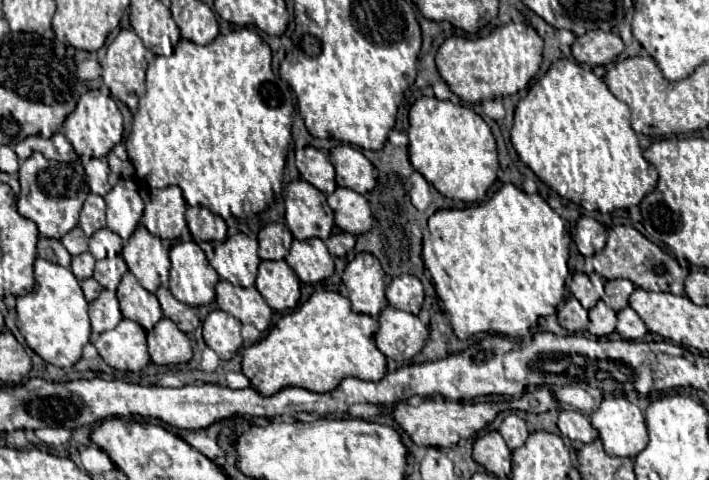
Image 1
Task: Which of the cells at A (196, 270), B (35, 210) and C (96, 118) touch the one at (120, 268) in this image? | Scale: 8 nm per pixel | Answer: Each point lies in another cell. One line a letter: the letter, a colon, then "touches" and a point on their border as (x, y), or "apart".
A: apart
B: apart
C: apart

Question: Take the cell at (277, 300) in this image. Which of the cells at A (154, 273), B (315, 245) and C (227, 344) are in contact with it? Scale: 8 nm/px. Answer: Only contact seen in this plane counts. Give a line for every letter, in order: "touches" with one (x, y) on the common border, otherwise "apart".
A: apart
B: touches (292, 269)
C: apart

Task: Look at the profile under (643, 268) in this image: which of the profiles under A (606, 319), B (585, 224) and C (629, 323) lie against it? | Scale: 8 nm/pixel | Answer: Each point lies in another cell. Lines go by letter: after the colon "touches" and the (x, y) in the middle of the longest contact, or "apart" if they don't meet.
A: apart
B: touches (605, 243)
C: apart

